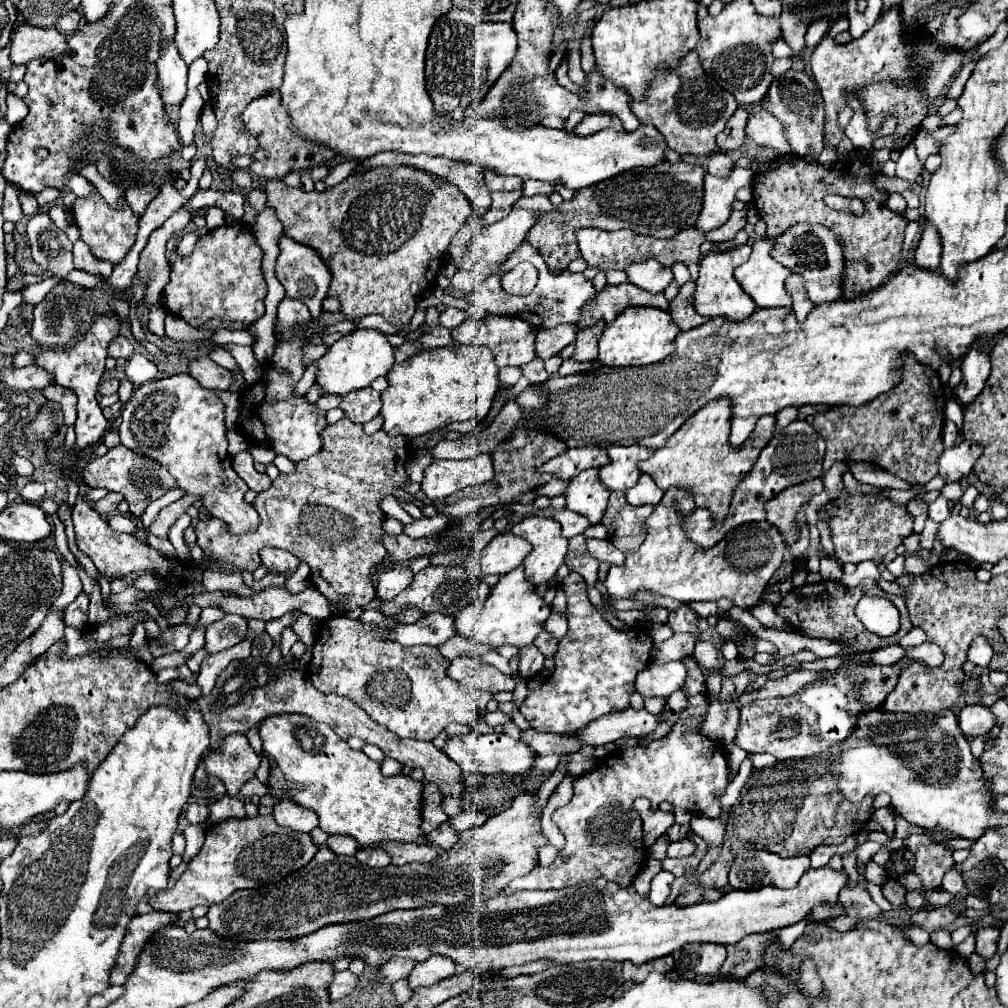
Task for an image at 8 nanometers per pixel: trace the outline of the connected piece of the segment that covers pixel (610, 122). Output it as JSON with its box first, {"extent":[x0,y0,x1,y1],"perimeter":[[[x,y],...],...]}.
{"extent":[575,112,621,136],"perimeter":[[[601,112],[601,114],[587,114],[577,126],[575,126],[575,134],[577,136],[591,136],[597,134],[605,128],[613,128],[613,130],[621,130],[621,120],[617,120],[617,116]]]}

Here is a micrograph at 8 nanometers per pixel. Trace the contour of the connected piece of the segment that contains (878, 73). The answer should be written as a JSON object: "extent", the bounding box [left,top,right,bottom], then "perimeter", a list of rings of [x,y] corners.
{"extent":[809,6,965,146],"perimeter":[[[893,6],[889,12],[881,14],[875,26],[859,40],[851,40],[849,44],[835,44],[833,38],[823,38],[811,56],[809,64],[813,78],[825,100],[825,140],[833,146],[837,146],[843,136],[843,130],[837,126],[837,112],[847,106],[845,90],[855,96],[859,88],[871,80],[897,80],[897,84],[915,82],[927,92],[931,106],[961,68],[965,52],[933,52],[929,44],[921,44],[921,48],[909,48],[909,40],[901,36],[901,12],[897,12],[897,8],[899,6]]]}

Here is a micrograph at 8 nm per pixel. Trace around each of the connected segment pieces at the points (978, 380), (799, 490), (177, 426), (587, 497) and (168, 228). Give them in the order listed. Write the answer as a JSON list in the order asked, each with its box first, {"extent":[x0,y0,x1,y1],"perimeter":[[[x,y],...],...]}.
[{"extent":[955,344,991,408],"perimeter":[[[975,344],[975,348],[971,348],[971,352],[963,358],[963,362],[961,362],[963,380],[955,388],[955,396],[957,396],[957,400],[961,400],[963,408],[967,408],[981,394],[985,380],[989,378],[989,370],[991,370],[989,356],[977,346],[979,344]]]},{"extent":[767,478,823,544],"perimeter":[[[817,478],[817,480],[795,484],[785,492],[781,492],[781,496],[769,500],[767,522],[775,524],[781,530],[787,544],[799,540],[799,524],[795,518],[801,512],[801,508],[807,504],[807,500],[819,492],[823,492],[823,482]]]},{"extent":[121,374,259,534],"perimeter":[[[175,374],[141,384],[121,412],[121,444],[165,464],[179,488],[201,496],[205,510],[225,522],[231,534],[255,532],[259,514],[243,502],[247,484],[231,468],[225,438],[223,402],[213,390],[201,388],[191,374]]]},{"extent":[565,468,609,524],"perimeter":[[[589,468],[573,478],[569,490],[565,492],[567,508],[589,518],[591,524],[599,524],[607,508],[609,490],[597,476],[597,468]]]},{"extent":[137,208,191,306],"perimeter":[[[181,208],[163,226],[151,232],[147,246],[143,248],[139,256],[139,270],[137,270],[137,278],[147,284],[145,296],[141,300],[143,304],[147,306],[159,304],[159,296],[165,284],[169,282],[169,270],[171,270],[165,256],[165,244],[171,238],[171,234],[181,232],[189,220],[191,220],[191,214]]]}]

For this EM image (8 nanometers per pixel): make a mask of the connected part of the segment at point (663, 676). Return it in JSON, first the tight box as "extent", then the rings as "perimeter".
{"extent":[635,662,687,698],"perimeter":[[[667,662],[667,664],[651,664],[641,670],[635,678],[635,690],[643,696],[661,696],[669,698],[675,690],[679,690],[685,682],[687,670],[681,662]]]}

